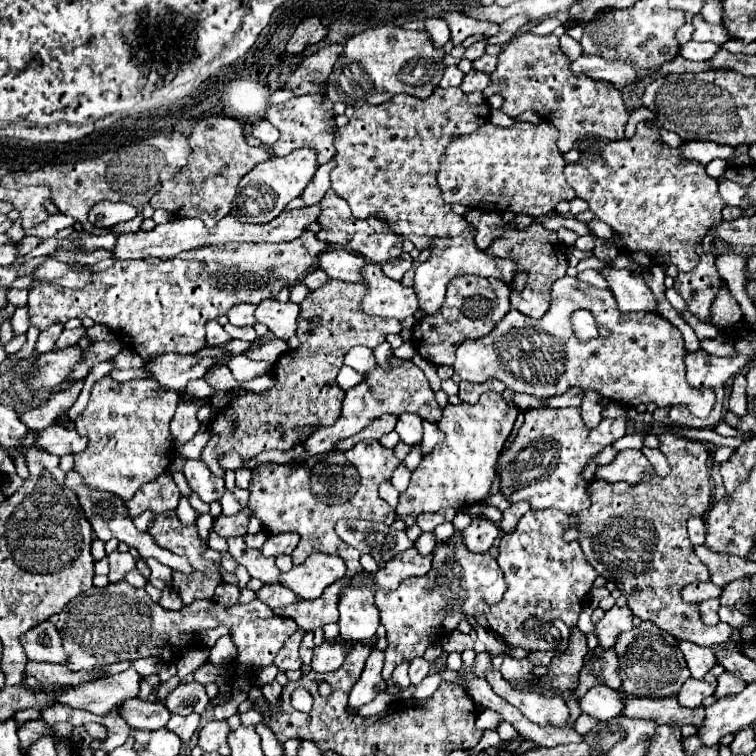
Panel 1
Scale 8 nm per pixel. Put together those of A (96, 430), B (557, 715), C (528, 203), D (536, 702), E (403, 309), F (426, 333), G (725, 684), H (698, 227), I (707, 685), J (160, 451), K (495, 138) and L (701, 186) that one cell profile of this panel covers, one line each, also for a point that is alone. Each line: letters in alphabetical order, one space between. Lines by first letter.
A J
B D
C K
E
F
G
H L
I

